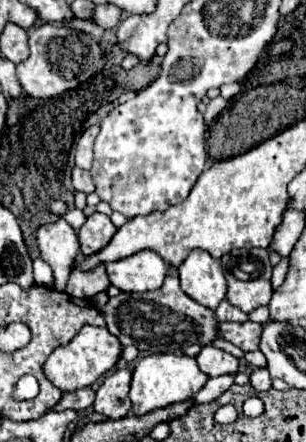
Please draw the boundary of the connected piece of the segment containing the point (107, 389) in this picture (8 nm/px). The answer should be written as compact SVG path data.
M121 367L109 373L95 391L95 403L93 403L95 413L105 415L109 419L125 417L131 411L131 399L129 399L131 377L133 371L129 367Z

